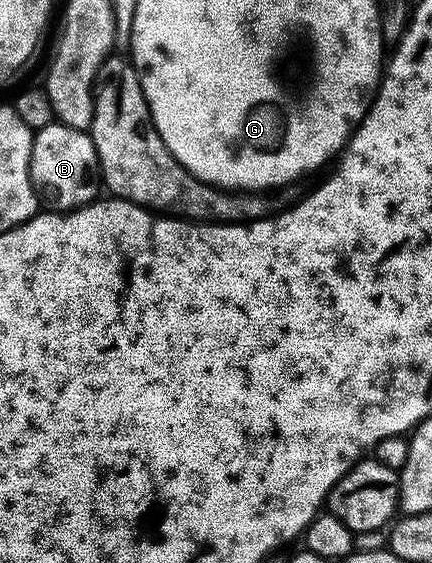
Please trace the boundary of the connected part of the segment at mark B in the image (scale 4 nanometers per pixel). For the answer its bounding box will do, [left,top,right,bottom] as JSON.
[29,121,99,212]

